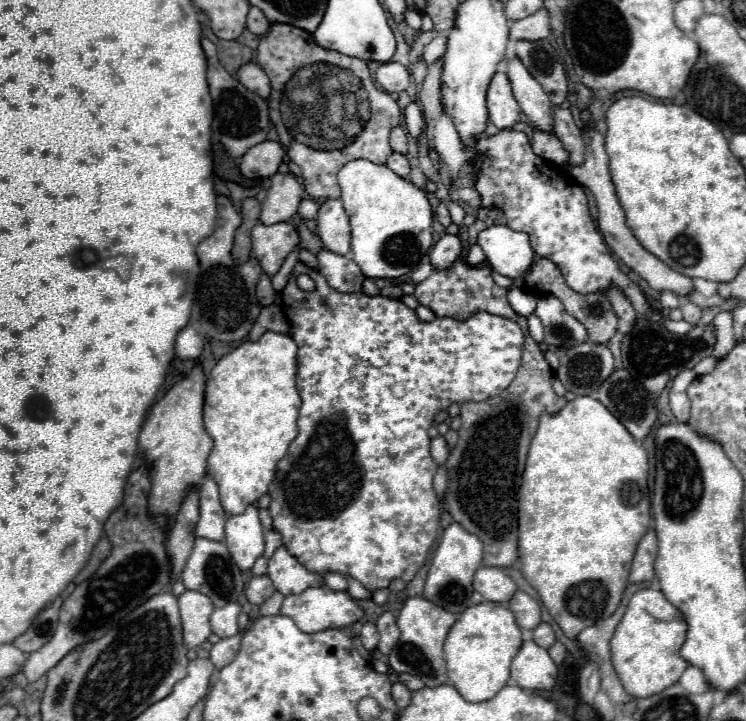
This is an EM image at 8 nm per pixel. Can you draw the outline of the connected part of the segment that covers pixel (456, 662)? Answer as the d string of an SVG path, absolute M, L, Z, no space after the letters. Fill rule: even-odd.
M480 602L476 606L466 608L456 624L450 628L444 642L444 660L448 670L448 682L468 700L468 702L484 702L496 696L500 688L506 686L510 678L510 662L512 656L520 650L522 634L512 616L512 612L504 604L496 602Z

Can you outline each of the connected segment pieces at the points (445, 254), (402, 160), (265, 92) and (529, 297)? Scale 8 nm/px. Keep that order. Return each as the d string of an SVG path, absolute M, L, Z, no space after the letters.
M444 234L430 250L432 268L436 268L436 270L450 268L460 258L460 252L462 252L460 238L452 236L452 234Z
M394 152L390 158L388 158L386 166L388 166L388 168L394 172L394 174L398 174L400 178L408 178L408 174L410 174L410 164L408 164L406 156L396 154L396 152Z
M248 62L244 64L238 72L236 72L236 78L252 92L260 94L262 98L268 98L270 96L270 80L266 76L266 72L254 64L254 62Z
M510 288L508 290L508 302L514 308L516 314L528 318L536 310L536 296L522 290L522 288Z

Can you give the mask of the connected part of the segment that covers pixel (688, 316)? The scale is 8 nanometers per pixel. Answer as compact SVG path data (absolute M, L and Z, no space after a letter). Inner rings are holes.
M686 300L686 302L680 306L680 310L682 310L682 314L684 314L684 320L686 320L686 322L690 322L692 326L696 326L696 324L698 324L702 308L698 308L696 304L692 304L692 302L688 302L688 300Z

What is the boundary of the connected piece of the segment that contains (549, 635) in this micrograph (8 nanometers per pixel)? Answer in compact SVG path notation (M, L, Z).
M542 622L536 630L532 630L532 640L536 640L536 644L540 644L542 648L550 648L554 644L554 640L556 640L552 626Z

